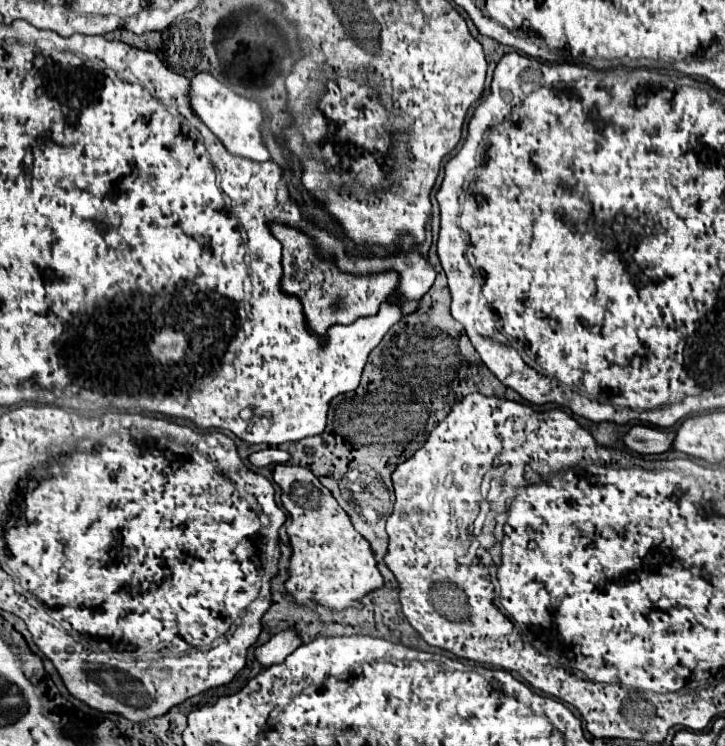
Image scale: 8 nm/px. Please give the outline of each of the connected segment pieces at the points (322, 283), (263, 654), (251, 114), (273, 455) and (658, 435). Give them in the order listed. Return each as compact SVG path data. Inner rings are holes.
M272 225L272 233L282 243L282 267L284 267L282 287L286 287L286 291L290 291L290 295L298 295L302 299L306 319L310 319L310 327L314 327L312 333L316 333L316 335L320 335L322 331L326 331L326 327L330 327L334 323L348 325L358 317L374 315L374 311L378 311L380 303L386 301L388 297L392 297L392 293L396 289L394 271L388 271L384 275L370 275L370 277L346 275L346 273L338 271L332 263L326 263L316 255L314 245L302 231L298 231L294 227L286 227L286 225ZM334 299L342 299L342 307L338 311L330 311L330 303L334 303Z
M282 631L278 635L272 635L272 639L254 651L254 659L262 665L262 669L268 669L270 665L282 663L296 647L300 645L300 639L294 635L294 631Z
M202 71L190 79L188 105L194 111L194 115L222 141L222 145L226 147L230 155L246 157L252 161L270 159L270 153L266 151L262 135L260 135L262 109L256 101L234 93L226 83L218 81L210 71Z
M268 447L268 449L260 449L256 453L252 453L248 457L248 461L256 467L264 467L264 465L270 465L270 463L286 463L290 459L290 455L282 449L274 449L274 447Z
M632 425L622 437L622 445L638 455L646 453L664 453L670 449L670 443L674 441L674 431L668 429L656 429L648 425Z

